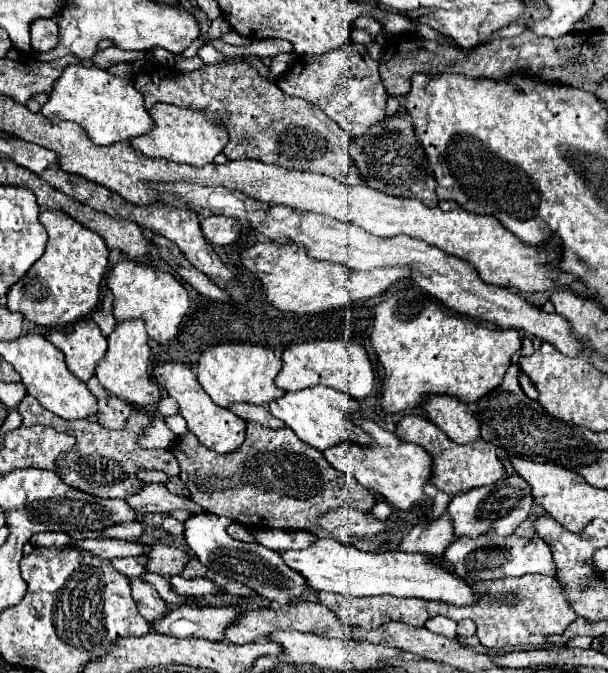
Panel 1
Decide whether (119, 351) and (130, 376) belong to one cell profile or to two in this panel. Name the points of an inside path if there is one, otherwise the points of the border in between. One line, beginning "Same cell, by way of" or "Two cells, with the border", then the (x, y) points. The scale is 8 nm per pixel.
Same cell, by way of (123, 361)

